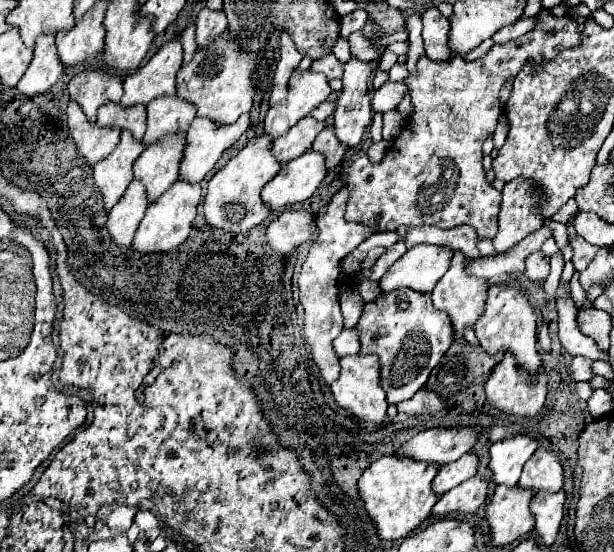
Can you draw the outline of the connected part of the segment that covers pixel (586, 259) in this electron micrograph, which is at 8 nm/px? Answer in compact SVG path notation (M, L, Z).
M572 214L570 220L568 220L568 224L566 224L566 226L568 226L568 240L570 240L570 246L572 246L572 250L574 250L572 264L574 264L574 268L586 268L586 266L590 264L590 260L594 258L598 246L592 246L592 244L580 240L580 236L576 236L576 230L572 228L574 218L576 218L576 214Z

